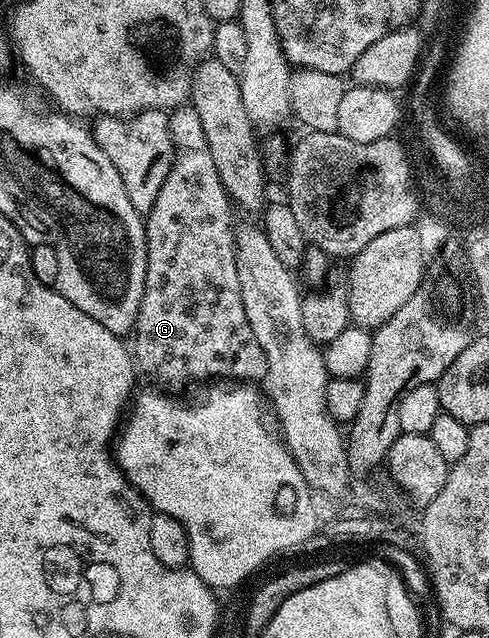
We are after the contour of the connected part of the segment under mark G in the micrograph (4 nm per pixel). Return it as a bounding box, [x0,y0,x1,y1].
[130,103,266,385]

